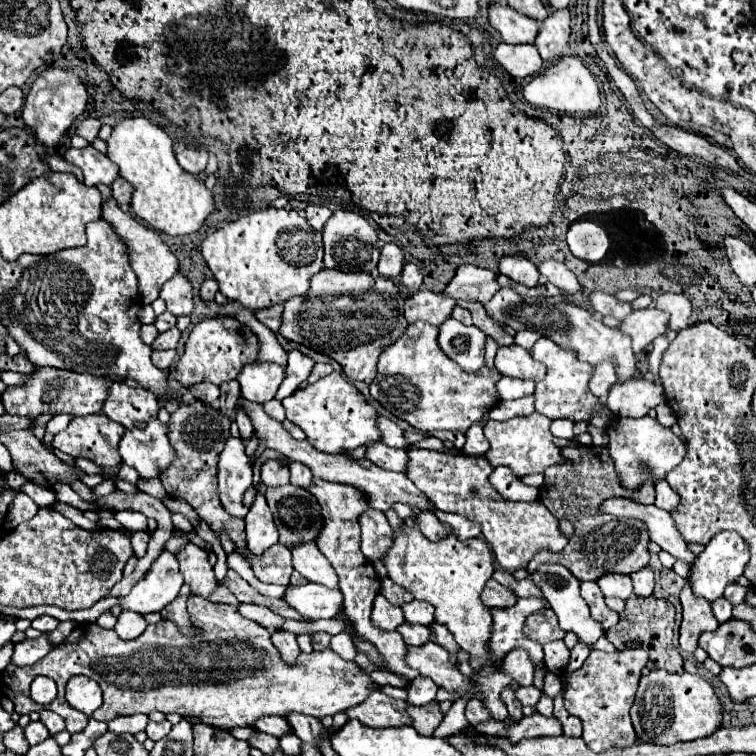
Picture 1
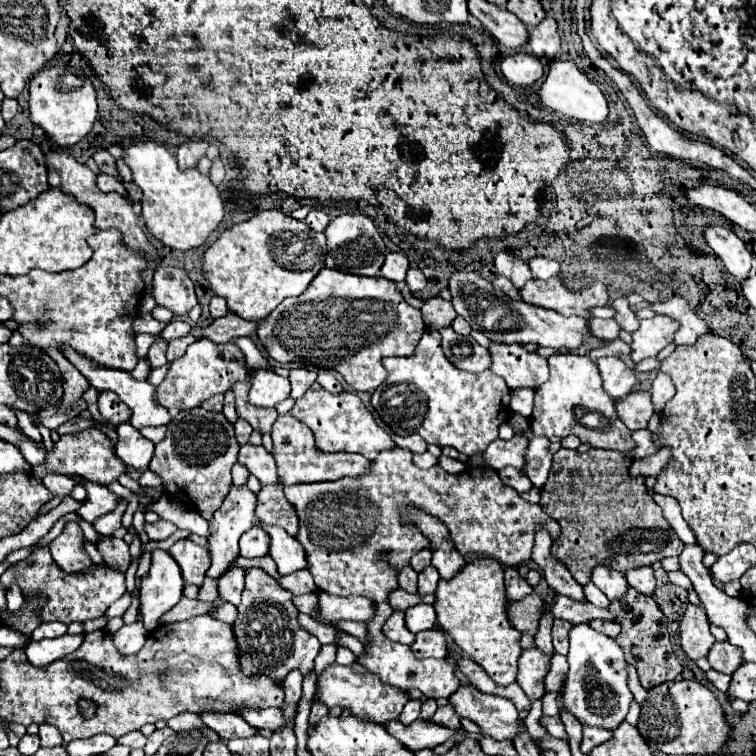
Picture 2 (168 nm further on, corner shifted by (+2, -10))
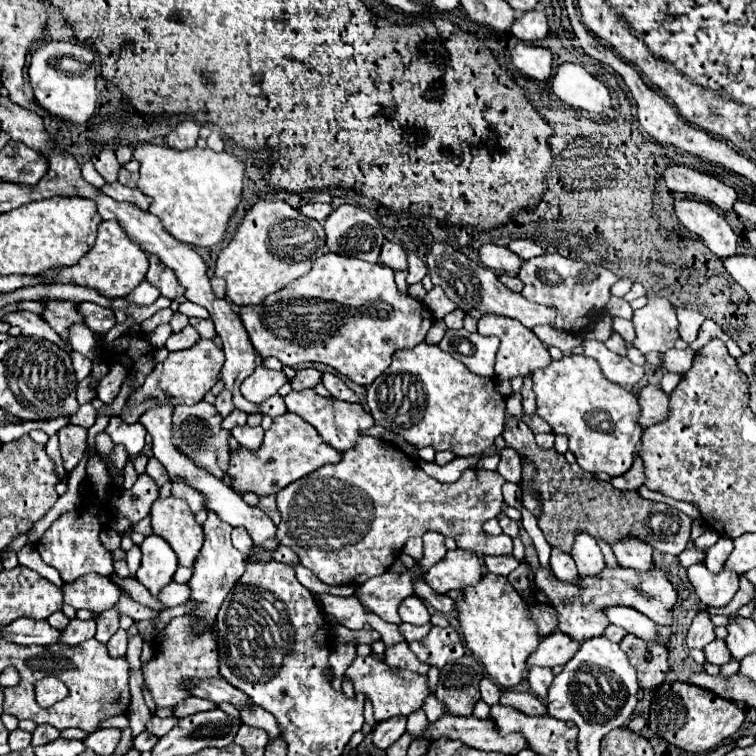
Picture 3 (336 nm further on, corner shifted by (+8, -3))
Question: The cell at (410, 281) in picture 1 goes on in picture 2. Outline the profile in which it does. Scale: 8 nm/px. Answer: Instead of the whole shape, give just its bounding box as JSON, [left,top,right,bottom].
[406,268,426,292]

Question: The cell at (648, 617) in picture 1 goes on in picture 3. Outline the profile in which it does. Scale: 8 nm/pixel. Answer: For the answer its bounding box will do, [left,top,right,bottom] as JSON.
[620,635,670,689]

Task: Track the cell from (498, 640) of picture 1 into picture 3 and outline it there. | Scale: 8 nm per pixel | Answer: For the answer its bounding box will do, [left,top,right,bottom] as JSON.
[604,607,670,645]

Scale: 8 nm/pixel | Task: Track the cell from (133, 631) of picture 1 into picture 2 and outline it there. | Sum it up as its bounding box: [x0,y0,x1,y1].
[112,622,148,656]

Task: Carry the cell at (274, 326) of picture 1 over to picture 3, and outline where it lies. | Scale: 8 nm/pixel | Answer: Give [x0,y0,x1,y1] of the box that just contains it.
[190,317,216,337]

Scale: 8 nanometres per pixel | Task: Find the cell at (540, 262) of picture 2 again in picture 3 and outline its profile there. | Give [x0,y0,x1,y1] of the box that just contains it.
[508,239,546,259]

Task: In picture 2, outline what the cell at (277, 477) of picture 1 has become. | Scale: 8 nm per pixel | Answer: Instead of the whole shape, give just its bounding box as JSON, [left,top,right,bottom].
[238,444,278,486]

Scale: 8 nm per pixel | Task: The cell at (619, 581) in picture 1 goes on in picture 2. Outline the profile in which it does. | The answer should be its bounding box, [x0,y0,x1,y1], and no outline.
[590,566,628,600]

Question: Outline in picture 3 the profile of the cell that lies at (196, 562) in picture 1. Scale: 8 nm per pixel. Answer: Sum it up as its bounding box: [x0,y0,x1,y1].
[150,497,204,569]

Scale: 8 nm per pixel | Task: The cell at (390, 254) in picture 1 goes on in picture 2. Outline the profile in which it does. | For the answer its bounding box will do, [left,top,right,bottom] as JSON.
[382,252,408,282]

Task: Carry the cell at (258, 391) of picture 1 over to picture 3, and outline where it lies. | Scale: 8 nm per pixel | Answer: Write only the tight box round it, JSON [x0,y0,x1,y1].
[240,365,288,403]

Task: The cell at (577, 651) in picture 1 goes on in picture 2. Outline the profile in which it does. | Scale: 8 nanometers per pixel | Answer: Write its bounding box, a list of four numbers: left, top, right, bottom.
[540,716,566,738]

